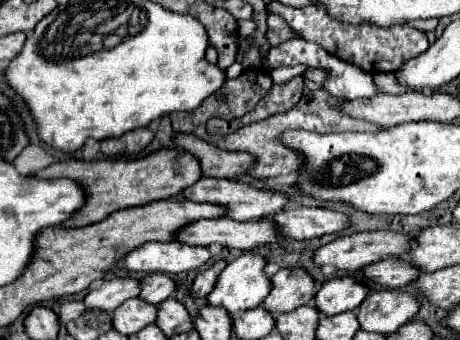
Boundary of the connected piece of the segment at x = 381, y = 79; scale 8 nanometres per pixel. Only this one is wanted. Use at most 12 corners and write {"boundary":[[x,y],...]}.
{"boundary":[[377,73],[375,83],[383,93],[403,95],[405,85],[395,83],[393,73]]}

